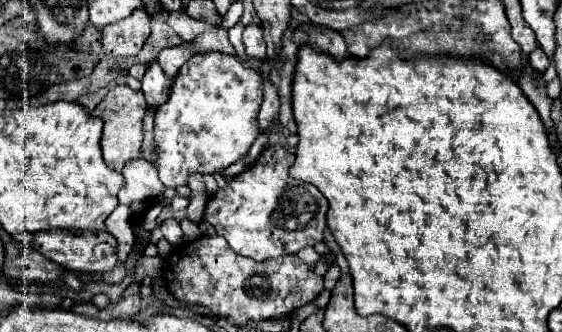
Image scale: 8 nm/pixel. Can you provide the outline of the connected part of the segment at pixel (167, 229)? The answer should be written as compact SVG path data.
M167 220L167 222L163 222L163 224L161 224L161 232L163 232L163 236L165 236L171 244L179 244L179 242L181 242L183 232L181 232L181 226L179 226L179 220Z

